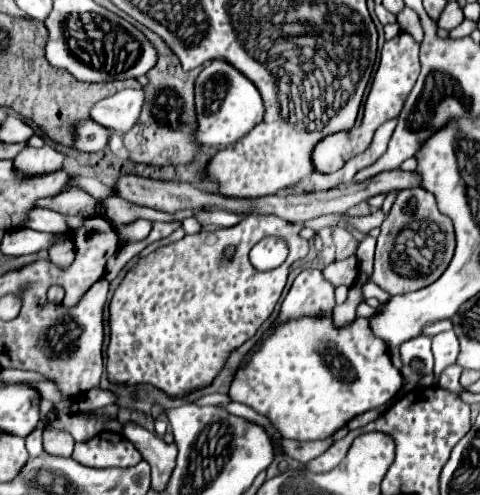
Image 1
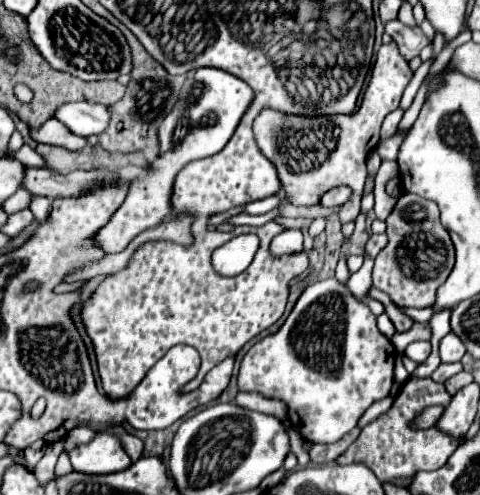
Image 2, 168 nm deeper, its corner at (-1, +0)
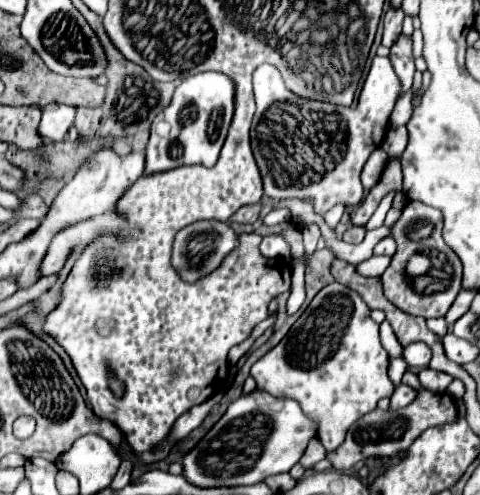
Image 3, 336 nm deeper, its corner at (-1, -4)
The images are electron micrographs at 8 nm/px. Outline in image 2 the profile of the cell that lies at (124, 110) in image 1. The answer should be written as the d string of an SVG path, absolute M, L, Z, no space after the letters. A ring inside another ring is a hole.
M69 102L55 110L53 118L77 136L99 134L109 124L109 108L93 102Z

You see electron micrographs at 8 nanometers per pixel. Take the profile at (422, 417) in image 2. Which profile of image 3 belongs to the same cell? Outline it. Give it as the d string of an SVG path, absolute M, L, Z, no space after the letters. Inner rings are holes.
M409 370L403 374L403 382L417 388L419 394L417 394L415 402L409 404L407 408L401 408L401 410L395 410L395 412L373 410L373 412L365 414L363 418L359 418L355 422L355 426L349 428L345 442L337 450L327 452L327 460L331 462L331 466L335 470L349 470L357 462L363 462L363 460L367 460L371 456L395 456L397 452L407 450L413 444L413 440L417 436L421 436L427 428L453 422L453 418L457 416L457 404L455 404L453 396L449 396L445 392L435 394L435 392L429 392L429 390L421 388L417 374L413 374Z

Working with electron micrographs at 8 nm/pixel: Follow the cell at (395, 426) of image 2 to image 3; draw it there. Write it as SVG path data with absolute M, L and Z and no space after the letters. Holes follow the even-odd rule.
M401 384L401 386L393 392L393 396L391 396L391 406L389 406L389 410L405 408L405 406L409 406L415 398L417 398L417 390L411 388L411 386Z

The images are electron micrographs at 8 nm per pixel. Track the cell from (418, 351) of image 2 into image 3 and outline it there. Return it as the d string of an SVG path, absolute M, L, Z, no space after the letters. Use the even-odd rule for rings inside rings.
M413 342L403 350L403 358L409 368L425 368L431 360L431 350L425 346L425 342Z

